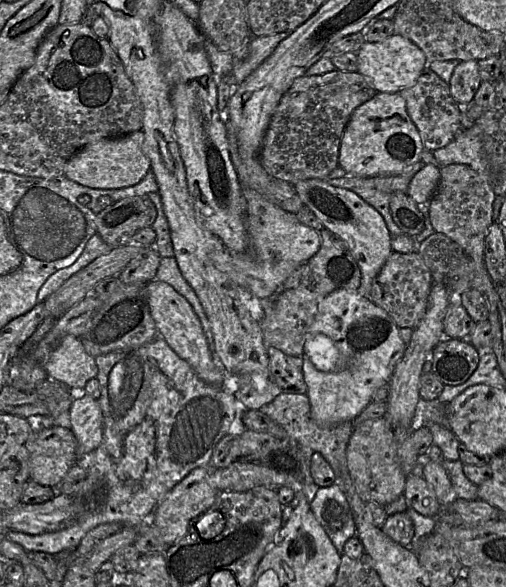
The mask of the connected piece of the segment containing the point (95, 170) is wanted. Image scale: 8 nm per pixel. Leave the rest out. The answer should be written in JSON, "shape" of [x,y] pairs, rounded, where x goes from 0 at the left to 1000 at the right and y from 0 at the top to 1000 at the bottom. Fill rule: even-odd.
{"shape":[[[273,221],[176,244],[132,274],[126,300],[178,320],[233,322],[267,315],[298,286],[296,273],[285,259],[285,240],[283,223]]]}

